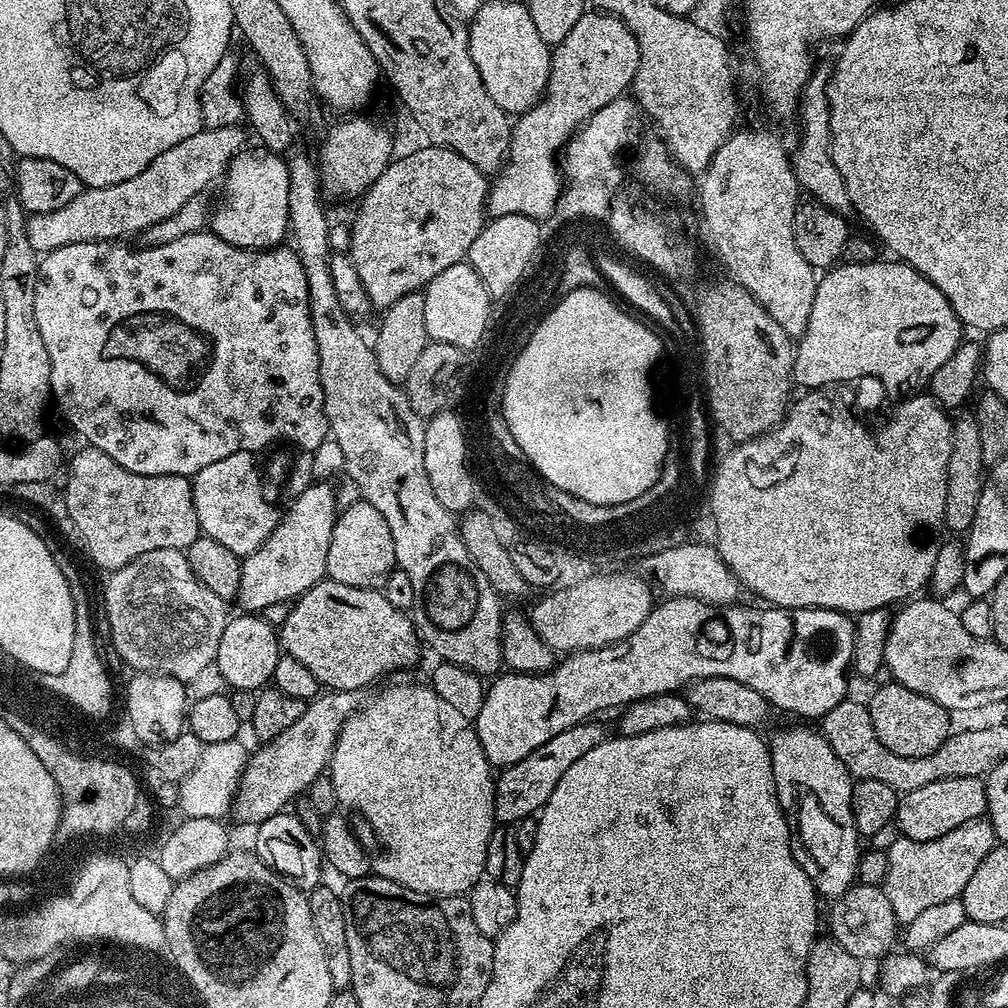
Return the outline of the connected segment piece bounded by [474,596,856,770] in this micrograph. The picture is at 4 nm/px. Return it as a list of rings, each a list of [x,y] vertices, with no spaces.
[[[674,596],[661,599],[661,601],[661,604],[659,601],[653,607],[652,613],[646,618],[646,622],[642,622],[642,626],[638,626],[638,630],[634,630],[632,636],[627,636],[616,644],[608,644],[604,648],[591,648],[585,652],[574,652],[565,655],[548,672],[521,674],[508,670],[493,679],[487,685],[484,701],[482,702],[482,710],[478,710],[474,721],[478,742],[482,746],[482,750],[493,769],[503,770],[509,768],[514,762],[522,762],[522,758],[526,758],[531,752],[536,752],[538,746],[546,746],[546,742],[550,742],[550,738],[554,738],[554,734],[562,734],[576,724],[591,721],[595,717],[592,716],[595,712],[604,712],[607,708],[617,707],[616,709],[619,709],[621,706],[633,704],[634,701],[641,700],[647,696],[657,696],[667,692],[679,693],[681,690],[687,689],[692,681],[701,680],[702,678],[714,678],[715,676],[734,678],[734,682],[742,682],[742,686],[750,686],[753,690],[758,690],[758,694],[765,696],[773,709],[781,708],[782,711],[793,712],[796,716],[816,716],[816,718],[822,718],[826,714],[830,714],[830,710],[834,710],[834,706],[838,706],[838,702],[842,702],[849,695],[848,676],[850,677],[850,669],[852,667],[854,634],[856,633],[853,617],[849,613],[830,610],[829,608],[778,608],[775,606],[743,608],[743,603],[740,602],[735,604],[711,604],[693,596]]]

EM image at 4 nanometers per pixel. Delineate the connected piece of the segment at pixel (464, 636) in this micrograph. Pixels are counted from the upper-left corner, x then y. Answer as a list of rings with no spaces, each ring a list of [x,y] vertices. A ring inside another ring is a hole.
[[[299,146],[293,147],[287,153],[288,173],[290,174],[290,206],[288,207],[288,227],[290,229],[290,244],[294,249],[296,256],[302,262],[302,270],[306,270],[306,280],[308,282],[308,301],[310,302],[310,318],[314,326],[314,342],[318,346],[318,362],[320,363],[320,385],[324,391],[324,412],[328,416],[328,427],[330,429],[331,439],[335,440],[342,450],[342,458],[344,459],[343,471],[348,472],[348,476],[353,480],[354,488],[358,493],[359,499],[370,502],[370,506],[374,506],[374,510],[378,510],[378,514],[382,514],[382,518],[386,518],[386,526],[390,526],[390,538],[394,538],[394,554],[399,568],[406,570],[406,574],[410,577],[410,582],[414,585],[414,602],[410,609],[410,615],[415,623],[416,631],[422,637],[423,643],[428,644],[434,651],[440,655],[441,661],[449,664],[458,664],[463,668],[470,669],[481,678],[492,678],[501,671],[504,651],[502,650],[502,611],[500,612],[500,603],[502,597],[496,591],[495,583],[486,578],[486,574],[482,574],[482,570],[478,566],[478,562],[474,562],[474,558],[470,558],[470,550],[466,550],[464,539],[460,536],[460,526],[457,517],[450,510],[446,510],[446,506],[442,506],[442,502],[438,502],[438,497],[434,495],[434,486],[430,486],[430,478],[426,478],[426,458],[424,457],[424,425],[425,417],[419,416],[412,408],[412,403],[408,397],[407,391],[397,381],[390,379],[389,376],[384,376],[378,364],[375,347],[371,343],[364,341],[364,336],[355,328],[353,317],[348,315],[348,311],[342,306],[342,302],[338,300],[338,290],[334,290],[334,282],[330,278],[330,262],[334,255],[330,246],[330,219],[324,213],[325,197],[322,195],[320,186],[320,170],[315,159],[312,160],[303,152]]]

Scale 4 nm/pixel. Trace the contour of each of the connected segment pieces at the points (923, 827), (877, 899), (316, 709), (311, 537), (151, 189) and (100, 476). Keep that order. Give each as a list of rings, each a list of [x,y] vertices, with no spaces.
[[[981,777],[942,778],[919,790],[903,793],[896,801],[894,822],[900,827],[903,839],[930,842],[934,838],[942,838],[942,834],[950,834],[950,830],[958,830],[958,826],[966,826],[968,822],[981,819],[987,811],[986,786]]]
[[[858,882],[831,904],[833,906],[828,916],[829,935],[840,946],[845,946],[850,954],[862,962],[867,962],[870,958],[881,959],[891,951],[895,945],[893,942],[896,928],[898,929],[898,921],[881,885]]]
[[[361,690],[325,691],[316,699],[307,701],[302,718],[298,718],[290,730],[282,730],[278,738],[261,743],[260,749],[249,755],[248,765],[244,768],[240,789],[236,791],[234,816],[255,826],[285,811],[296,796],[307,793],[308,787],[325,775],[345,722],[366,703],[364,695]]]
[[[314,482],[306,490],[302,490],[302,494],[291,497],[292,505],[285,512],[283,509],[270,538],[266,538],[266,542],[258,550],[254,550],[254,554],[243,557],[242,582],[238,584],[235,603],[241,604],[245,613],[260,614],[266,606],[274,606],[274,602],[295,601],[319,580],[327,577],[326,554],[330,551],[330,534],[334,534],[334,522],[338,515],[338,492],[337,489],[332,489],[330,484]]]
[[[231,124],[221,128],[201,127],[200,131],[190,134],[178,146],[170,146],[170,150],[162,150],[142,174],[134,174],[134,178],[126,178],[126,182],[114,182],[114,186],[101,188],[84,188],[78,198],[66,202],[66,206],[58,206],[58,210],[50,210],[42,214],[31,214],[27,217],[24,233],[38,254],[58,250],[62,246],[70,246],[74,242],[94,242],[95,240],[119,241],[120,236],[132,236],[144,233],[154,222],[162,222],[162,218],[170,218],[174,210],[182,210],[190,198],[201,195],[212,183],[219,181],[228,170],[228,163],[245,147],[243,127]]]
[[[84,446],[81,452],[74,453],[72,461],[69,464],[67,461],[66,472],[67,468],[68,481],[62,484],[66,510],[89,558],[100,568],[121,568],[142,554],[150,554],[150,550],[186,550],[190,542],[202,535],[198,510],[194,510],[192,481],[187,476],[134,474],[126,470],[126,466],[118,466],[110,454],[102,454],[102,450],[91,446]]]

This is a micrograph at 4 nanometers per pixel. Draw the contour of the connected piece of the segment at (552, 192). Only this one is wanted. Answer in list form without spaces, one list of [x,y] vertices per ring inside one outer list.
[[[586,10],[582,18],[578,18],[574,30],[570,30],[570,34],[566,34],[566,38],[562,38],[562,42],[553,47],[550,78],[544,95],[531,110],[521,112],[515,117],[508,159],[491,181],[488,190],[486,212],[489,217],[522,214],[543,221],[544,216],[551,217],[555,213],[556,203],[562,195],[562,164],[558,157],[564,152],[569,140],[596,111],[631,89],[639,61],[638,42],[632,31],[618,17],[599,10]]]

